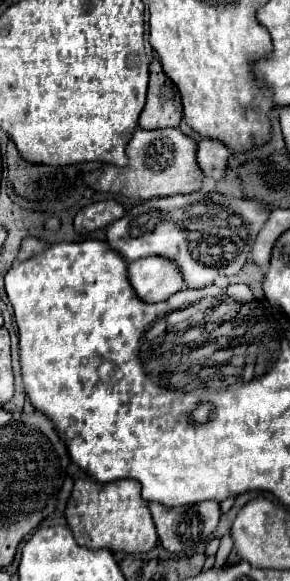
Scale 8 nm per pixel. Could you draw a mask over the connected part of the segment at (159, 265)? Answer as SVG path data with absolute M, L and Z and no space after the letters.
M159 255L129 263L129 281L135 287L139 299L147 303L165 301L185 285L179 267Z

